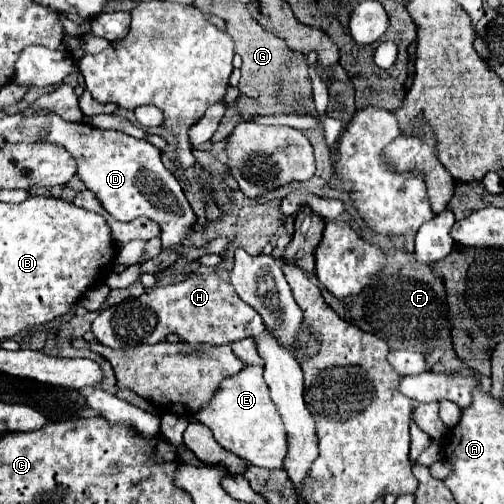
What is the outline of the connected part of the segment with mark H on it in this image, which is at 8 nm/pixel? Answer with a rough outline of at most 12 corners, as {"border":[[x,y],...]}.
{"border":[[226,269],[156,287],[100,311],[116,349],[168,335],[230,345],[258,337],[258,311]]}

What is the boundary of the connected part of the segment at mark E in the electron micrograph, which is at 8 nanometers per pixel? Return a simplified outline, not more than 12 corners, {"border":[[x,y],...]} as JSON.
{"border":[[262,367],[224,379],[194,417],[230,453],[280,469],[286,433]]}

